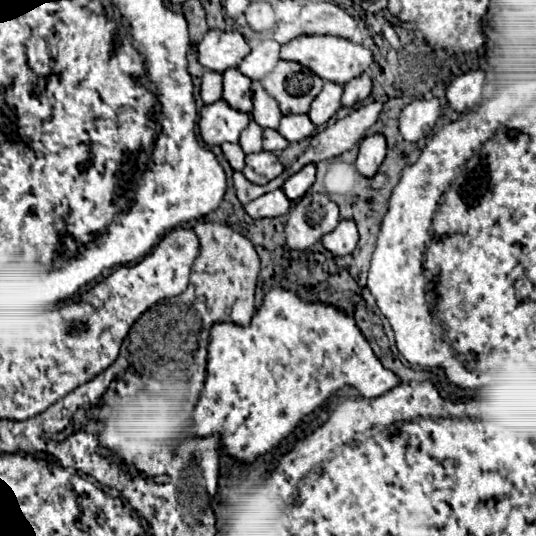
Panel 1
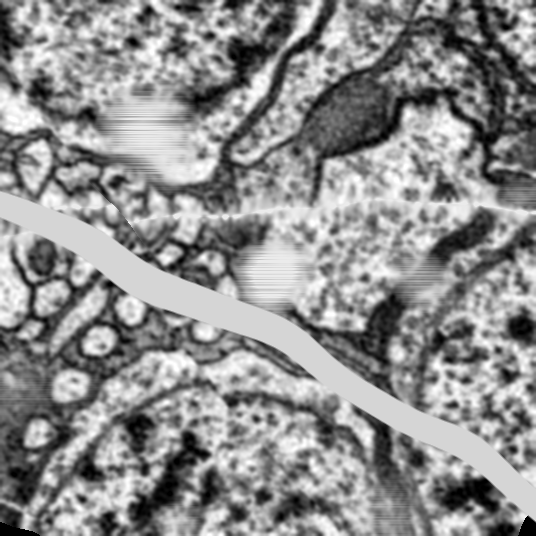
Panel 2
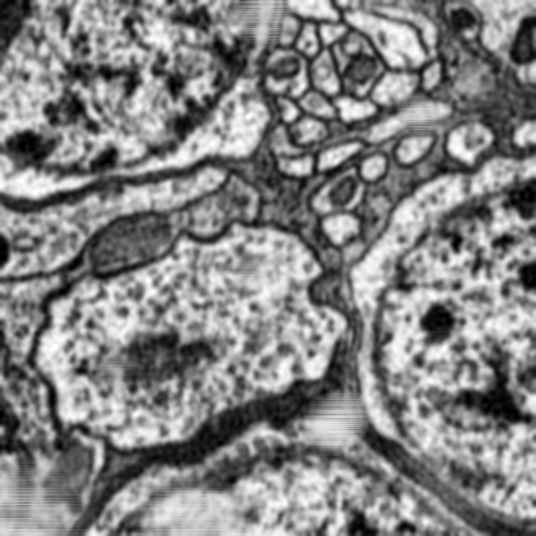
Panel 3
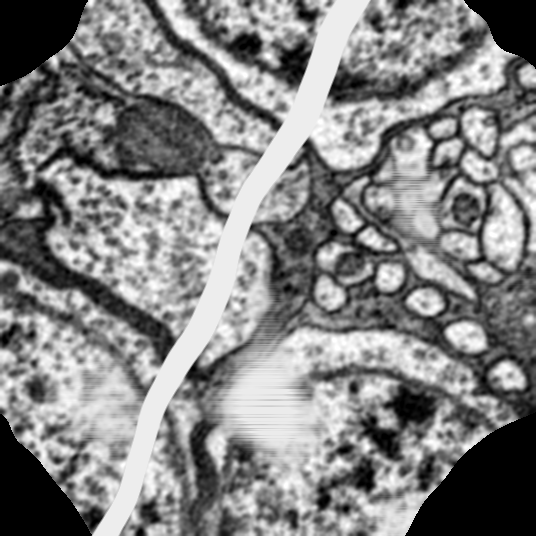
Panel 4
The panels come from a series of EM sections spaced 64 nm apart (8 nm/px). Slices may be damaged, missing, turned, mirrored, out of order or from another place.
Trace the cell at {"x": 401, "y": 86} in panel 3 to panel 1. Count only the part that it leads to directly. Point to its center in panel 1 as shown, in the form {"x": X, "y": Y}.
{"x": 326, "y": 104}

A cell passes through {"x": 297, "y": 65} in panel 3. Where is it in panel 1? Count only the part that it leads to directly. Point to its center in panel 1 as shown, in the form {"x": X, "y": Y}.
{"x": 220, "y": 123}

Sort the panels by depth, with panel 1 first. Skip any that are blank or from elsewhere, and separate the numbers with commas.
1, 4, 2, 3

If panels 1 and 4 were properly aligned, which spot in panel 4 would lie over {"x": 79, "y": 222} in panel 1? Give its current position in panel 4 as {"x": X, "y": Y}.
{"x": 254, "y": 26}

